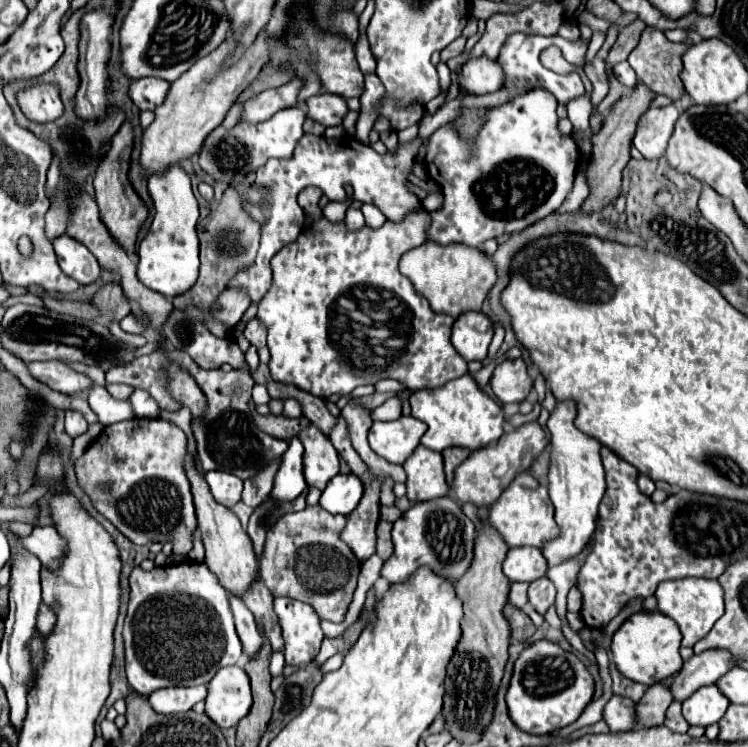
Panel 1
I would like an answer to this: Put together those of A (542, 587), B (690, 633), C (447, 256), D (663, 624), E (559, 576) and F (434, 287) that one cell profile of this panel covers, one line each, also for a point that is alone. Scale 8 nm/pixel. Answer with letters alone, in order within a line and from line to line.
A
B
C F
D
E

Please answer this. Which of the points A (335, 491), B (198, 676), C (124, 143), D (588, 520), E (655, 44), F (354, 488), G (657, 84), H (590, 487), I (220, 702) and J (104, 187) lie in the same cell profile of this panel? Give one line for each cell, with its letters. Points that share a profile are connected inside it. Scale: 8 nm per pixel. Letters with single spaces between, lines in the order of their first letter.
A F
B
C J
D H
E G
I

